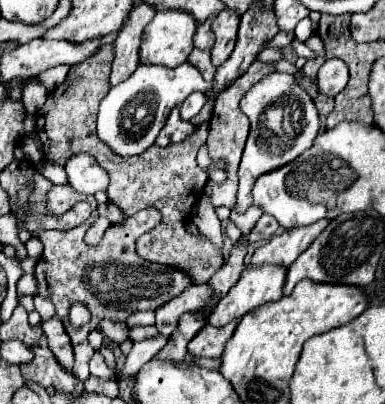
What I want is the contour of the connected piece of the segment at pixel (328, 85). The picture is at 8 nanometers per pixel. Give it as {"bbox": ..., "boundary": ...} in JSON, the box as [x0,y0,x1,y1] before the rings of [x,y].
{"bbox":[317,58,349,96],"boundary":[[[333,58],[333,60],[327,60],[319,68],[317,86],[319,86],[321,94],[337,96],[347,86],[347,78],[349,78],[349,72],[347,72],[347,66],[343,64],[343,60]]]}

